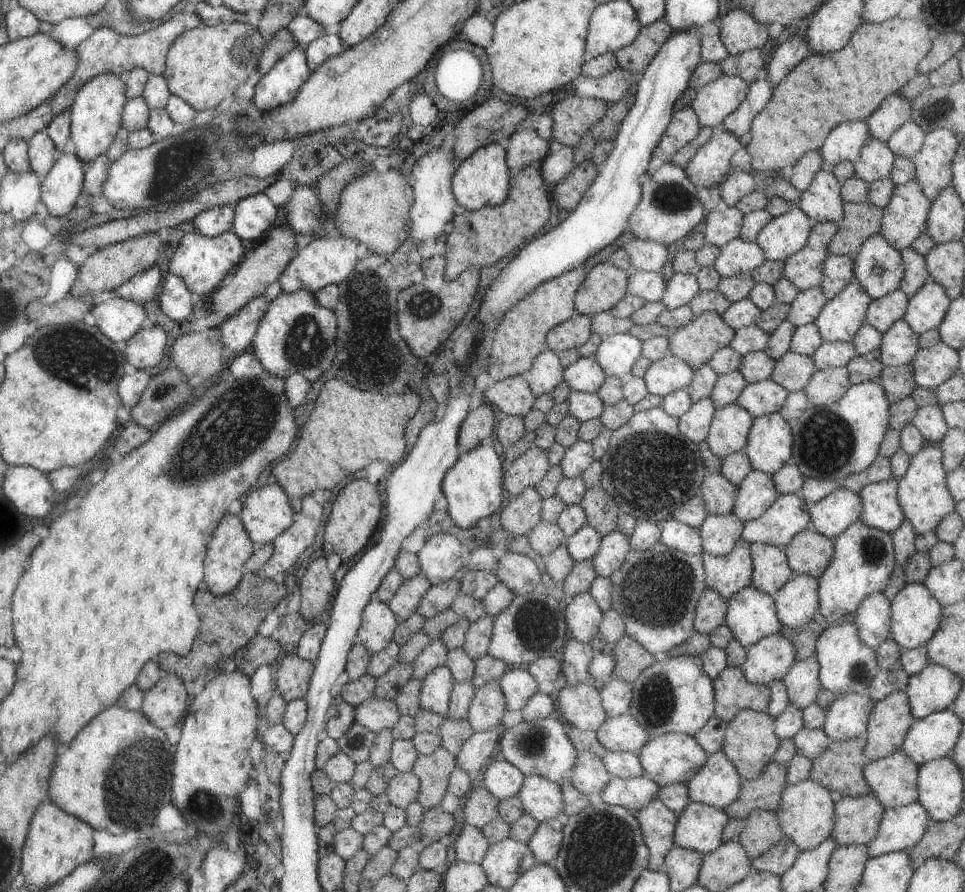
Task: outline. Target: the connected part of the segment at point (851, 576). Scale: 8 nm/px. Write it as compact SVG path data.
M860 521L843 530L833 539L831 559L816 579L818 612L825 619L824 624L850 618L867 596L881 593L895 566L889 533L864 526Z

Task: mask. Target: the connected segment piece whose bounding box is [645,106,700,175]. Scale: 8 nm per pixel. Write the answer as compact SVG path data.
M689 106L675 110L661 139L654 147L645 175L651 175L663 164L669 163L673 154L690 142L699 130L698 119Z

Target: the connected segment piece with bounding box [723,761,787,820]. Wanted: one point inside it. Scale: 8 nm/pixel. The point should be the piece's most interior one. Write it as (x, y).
(763, 793)

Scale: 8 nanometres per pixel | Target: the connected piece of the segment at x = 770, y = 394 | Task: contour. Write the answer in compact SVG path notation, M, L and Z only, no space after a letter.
M770 379L747 383L735 403L752 418L779 411L789 392Z

